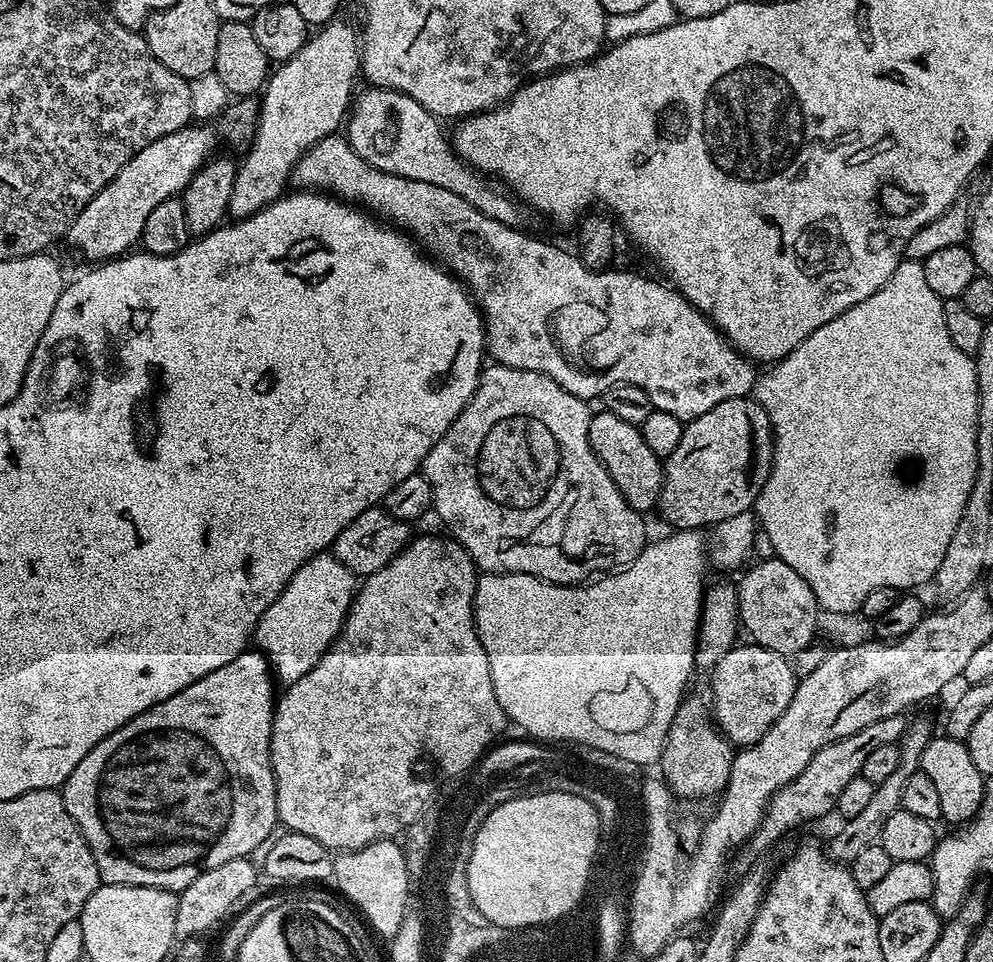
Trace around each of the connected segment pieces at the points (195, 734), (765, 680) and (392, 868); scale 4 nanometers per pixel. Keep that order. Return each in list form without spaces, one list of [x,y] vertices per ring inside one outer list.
[[[246,650],[234,658],[234,662],[226,662],[226,666],[186,686],[178,694],[166,698],[166,702],[158,702],[150,710],[138,714],[135,719],[126,722],[114,734],[110,734],[70,774],[68,783],[63,785],[62,795],[66,802],[66,810],[70,810],[70,818],[80,827],[80,832],[86,838],[94,858],[98,862],[100,879],[106,884],[129,884],[130,886],[150,886],[161,888],[167,892],[179,893],[198,874],[210,870],[212,866],[222,866],[222,862],[230,862],[234,858],[251,857],[254,846],[259,846],[267,836],[273,835],[276,818],[276,779],[270,762],[270,738],[272,737],[272,713],[278,699],[277,693],[272,693],[274,673],[269,665],[268,657],[259,650]]]
[[[740,642],[719,660],[710,679],[714,719],[720,731],[732,745],[747,746],[758,742],[786,714],[790,698],[794,698],[798,672],[789,657],[774,654],[760,644]]]
[[[395,839],[376,840],[372,844],[367,844],[364,848],[354,849],[353,852],[339,853],[334,860],[334,884],[340,887],[341,894],[368,919],[369,926],[378,935],[391,938],[398,934],[399,927],[402,926],[410,909],[410,903],[408,903],[410,885],[404,849]]]

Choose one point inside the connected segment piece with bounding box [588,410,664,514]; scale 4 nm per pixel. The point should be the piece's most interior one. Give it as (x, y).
(637, 471)

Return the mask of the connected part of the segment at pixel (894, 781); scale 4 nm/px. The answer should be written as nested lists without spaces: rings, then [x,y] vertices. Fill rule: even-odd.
[[[916,720],[907,725],[904,730],[904,736],[899,742],[900,749],[900,765],[898,770],[894,770],[894,774],[890,774],[890,778],[886,778],[886,782],[876,785],[874,794],[870,797],[870,803],[866,805],[866,810],[847,817],[843,821],[844,825],[837,830],[832,836],[832,841],[826,844],[826,851],[837,864],[851,866],[854,858],[858,858],[861,850],[866,850],[866,846],[874,846],[878,843],[882,834],[882,826],[886,826],[890,814],[894,814],[900,809],[902,802],[902,786],[906,786],[906,778],[910,778],[910,774],[914,774],[920,767],[920,759],[922,758],[922,750],[926,750],[926,746],[932,740],[934,729],[928,720]]]

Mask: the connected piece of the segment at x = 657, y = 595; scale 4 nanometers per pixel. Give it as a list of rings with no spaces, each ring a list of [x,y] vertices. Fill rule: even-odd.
[[[676,530],[671,534],[673,536],[664,536],[661,540],[654,541],[653,544],[652,541],[645,543],[644,549],[638,554],[638,558],[634,558],[629,564],[625,564],[623,568],[613,571],[611,574],[601,575],[591,582],[581,582],[579,584],[552,584],[549,580],[543,580],[537,576],[522,574],[521,572],[490,572],[481,575],[479,579],[477,579],[476,593],[474,594],[476,633],[482,642],[482,646],[486,650],[486,654],[490,658],[490,678],[494,678],[494,694],[498,694],[498,702],[513,725],[517,724],[522,731],[529,732],[529,734],[527,734],[529,737],[535,738],[540,742],[549,742],[548,740],[562,742],[567,737],[576,737],[576,739],[587,740],[590,744],[599,745],[600,748],[607,748],[609,752],[617,752],[618,758],[624,758],[628,762],[636,763],[641,766],[647,766],[647,764],[655,765],[657,761],[659,761],[662,750],[664,749],[664,743],[666,742],[666,734],[670,730],[670,722],[674,722],[674,714],[678,710],[681,700],[683,700],[686,695],[686,689],[689,687],[689,685],[687,686],[688,679],[691,678],[692,672],[694,673],[694,669],[696,668],[696,641],[700,630],[700,607],[704,604],[704,589],[706,587],[704,571],[708,568],[708,548],[704,545],[705,533],[703,531]]]

